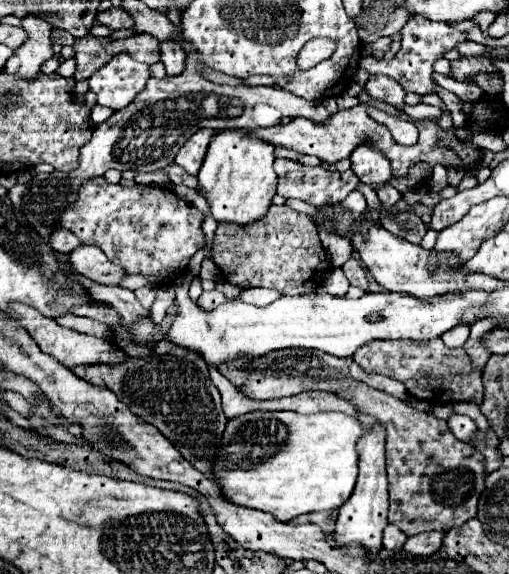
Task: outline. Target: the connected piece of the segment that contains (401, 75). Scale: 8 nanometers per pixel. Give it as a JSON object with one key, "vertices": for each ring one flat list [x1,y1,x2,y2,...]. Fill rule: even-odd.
{"vertices":[[412,16,408,20,408,24,402,28,402,48,400,52,392,58,392,60,376,60,374,56,364,56,360,62,360,68,368,70,370,74,384,74,384,76,392,76,396,82,400,82,400,86,406,92,414,92,414,94,430,94,432,88,436,86,432,80,432,64,444,56,446,50,456,48,458,42,466,40,466,34,448,26,446,22,434,22,428,20,424,16]]}

